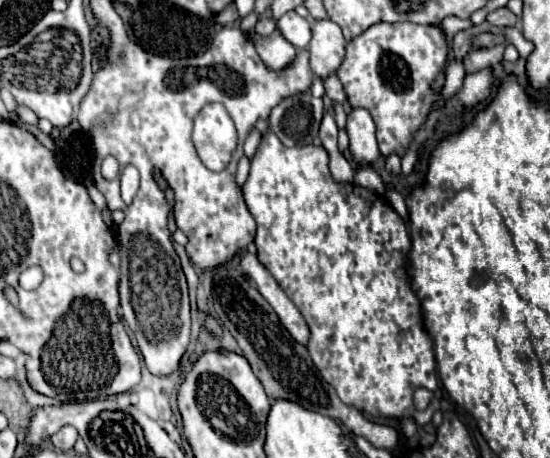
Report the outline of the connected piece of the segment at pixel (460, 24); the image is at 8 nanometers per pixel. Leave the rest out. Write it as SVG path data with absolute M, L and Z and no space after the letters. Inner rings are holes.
M446 17L438 27L442 27L442 33L446 35L446 41L448 41L448 47L452 43L452 37L458 33L458 31L466 30L470 28L470 21L466 19L458 19L458 17Z

